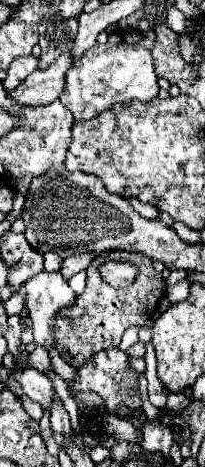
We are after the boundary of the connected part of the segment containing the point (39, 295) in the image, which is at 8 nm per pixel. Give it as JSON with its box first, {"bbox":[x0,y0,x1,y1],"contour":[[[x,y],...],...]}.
{"bbox":[25,270,75,382],"contour":[[[41,270],[39,274],[35,274],[35,278],[29,278],[27,284],[27,298],[25,298],[25,304],[29,308],[29,318],[33,322],[33,336],[35,336],[35,344],[37,346],[43,346],[49,350],[49,356],[51,356],[51,364],[55,368],[55,372],[65,380],[65,382],[71,382],[71,366],[59,356],[59,352],[55,350],[55,338],[51,334],[51,326],[53,326],[53,316],[57,314],[59,308],[63,306],[71,306],[73,300],[75,300],[75,292],[69,288],[69,282],[67,278],[63,278],[63,274],[59,274],[59,270],[55,272],[47,272],[47,270]]]}

